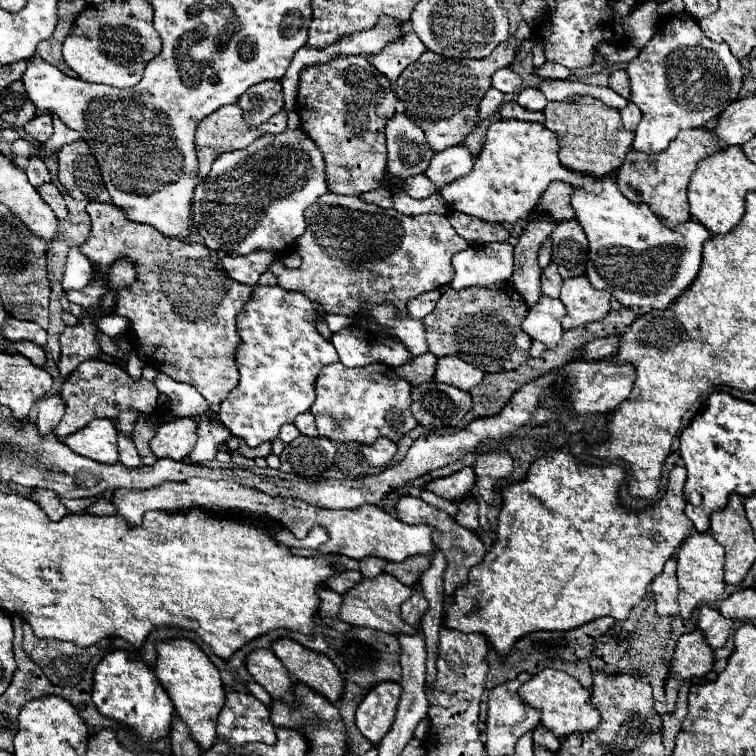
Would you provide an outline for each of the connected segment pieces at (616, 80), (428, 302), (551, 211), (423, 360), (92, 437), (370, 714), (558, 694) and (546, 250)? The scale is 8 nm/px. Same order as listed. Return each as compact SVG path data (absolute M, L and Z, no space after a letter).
M614 71L610 75L610 89L614 89L618 95L622 95L624 99L630 99L630 79L626 71Z
M436 289L436 291L428 291L428 293L424 293L424 295L408 301L408 305L406 305L408 307L408 313L412 317L416 317L416 319L424 319L428 313L434 311L436 301L440 299L440 295L442 295L442 291Z
M554 181L554 183L542 193L538 205L532 209L532 213L528 215L528 219L534 219L534 217L538 217L538 215L546 215L546 217L550 217L554 223L572 219L572 217L574 217L574 211L570 209L570 193L572 193L572 191L574 191L572 185Z
M424 353L422 357L414 357L408 363L396 367L396 373L398 377L406 379L410 385L422 385L432 381L434 365L436 365L436 357L432 353Z
M92 419L80 431L64 437L62 441L78 455L98 463L118 461L118 435L110 419Z
M378 683L366 699L358 705L356 711L356 725L360 733L374 745L378 747L382 737L390 731L394 723L394 711L400 701L402 687L398 683Z
M544 669L544 671L536 673L530 681L526 681L520 687L518 695L524 703L532 705L534 709L538 709L542 713L542 725L546 729L550 729L560 739L570 735L570 733L576 733L576 731L596 729L598 723L600 723L600 713L592 705L590 693L574 677L570 677L562 671Z
M546 239L542 243L542 247L538 249L538 265L544 269L548 263L550 263L550 255L552 255L552 241Z

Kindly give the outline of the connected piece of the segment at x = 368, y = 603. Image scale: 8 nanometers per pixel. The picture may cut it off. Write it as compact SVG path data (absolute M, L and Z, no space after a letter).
M380 573L374 579L362 579L360 583L356 583L352 589L348 589L342 595L342 607L338 611L338 619L350 625L358 625L358 627L370 627L370 629L378 629L390 635L398 635L398 633L414 633L414 629L410 629L410 625L404 625L404 621L400 619L400 605L402 601L406 601L406 597L410 597L412 589L402 585L400 581L396 581L396 577L388 575L388 573Z

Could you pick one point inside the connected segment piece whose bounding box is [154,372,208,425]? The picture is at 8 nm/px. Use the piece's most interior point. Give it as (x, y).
(185, 401)

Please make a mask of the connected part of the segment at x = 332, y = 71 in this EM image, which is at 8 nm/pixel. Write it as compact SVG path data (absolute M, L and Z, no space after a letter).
M350 55L350 57L336 57L330 59L328 63L318 63L312 67L304 67L300 71L300 83L298 83L298 97L296 97L296 113L300 115L300 125L302 131L308 131L308 135L316 141L316 145L320 145L324 157L326 157L326 181L328 181L328 189L332 193L366 193L366 191L374 191L380 187L382 177L386 173L386 141L384 141L384 127L386 127L386 117L396 113L396 95L392 93L392 85L390 81L386 81L386 77L382 77L362 55Z

